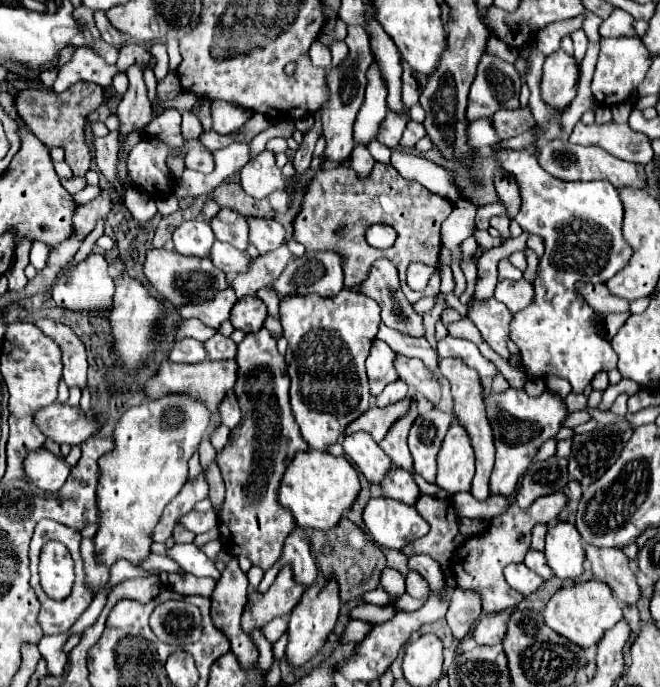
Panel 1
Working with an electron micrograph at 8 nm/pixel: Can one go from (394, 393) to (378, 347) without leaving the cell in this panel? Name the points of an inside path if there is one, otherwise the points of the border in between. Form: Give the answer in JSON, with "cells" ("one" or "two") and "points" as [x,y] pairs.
{"cells":"two","points":[[373,399],[380,395],[380,393],[382,393],[382,391],[384,391],[384,389],[390,383],[400,380]]}

